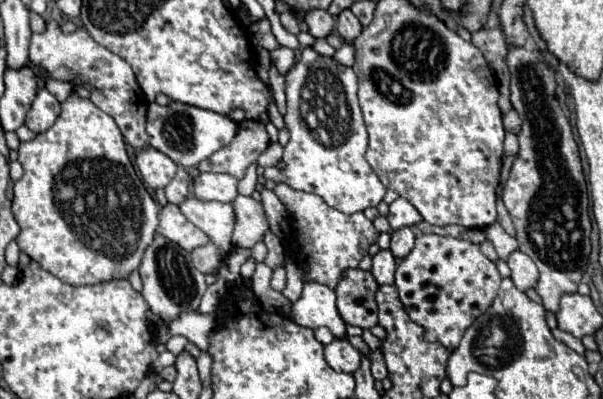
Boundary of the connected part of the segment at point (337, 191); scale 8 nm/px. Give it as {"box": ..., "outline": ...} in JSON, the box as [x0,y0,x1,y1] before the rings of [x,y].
{"box":[263,48,385,214],"outline":[[[303,48],[299,62],[297,62],[297,64],[287,72],[287,76],[285,76],[285,94],[287,94],[287,114],[285,114],[285,124],[287,124],[289,134],[291,134],[291,136],[289,136],[289,142],[287,142],[287,146],[285,146],[285,152],[283,152],[283,162],[287,164],[287,168],[285,168],[285,170],[279,170],[279,168],[271,166],[271,168],[265,168],[263,176],[265,176],[267,180],[285,182],[285,184],[289,184],[289,186],[295,188],[295,190],[313,192],[313,194],[321,196],[331,208],[337,208],[337,210],[343,212],[343,214],[355,214],[355,212],[363,212],[363,210],[369,208],[369,206],[377,206],[377,204],[383,200],[383,196],[385,196],[385,186],[381,184],[381,180],[379,180],[377,174],[371,170],[369,162],[365,160],[365,150],[367,150],[367,130],[365,130],[363,114],[361,108],[359,108],[359,102],[357,102],[357,76],[355,76],[355,72],[353,72],[351,68],[347,68],[347,66],[337,64],[333,58],[325,58],[325,56],[317,54],[313,48]]]}

